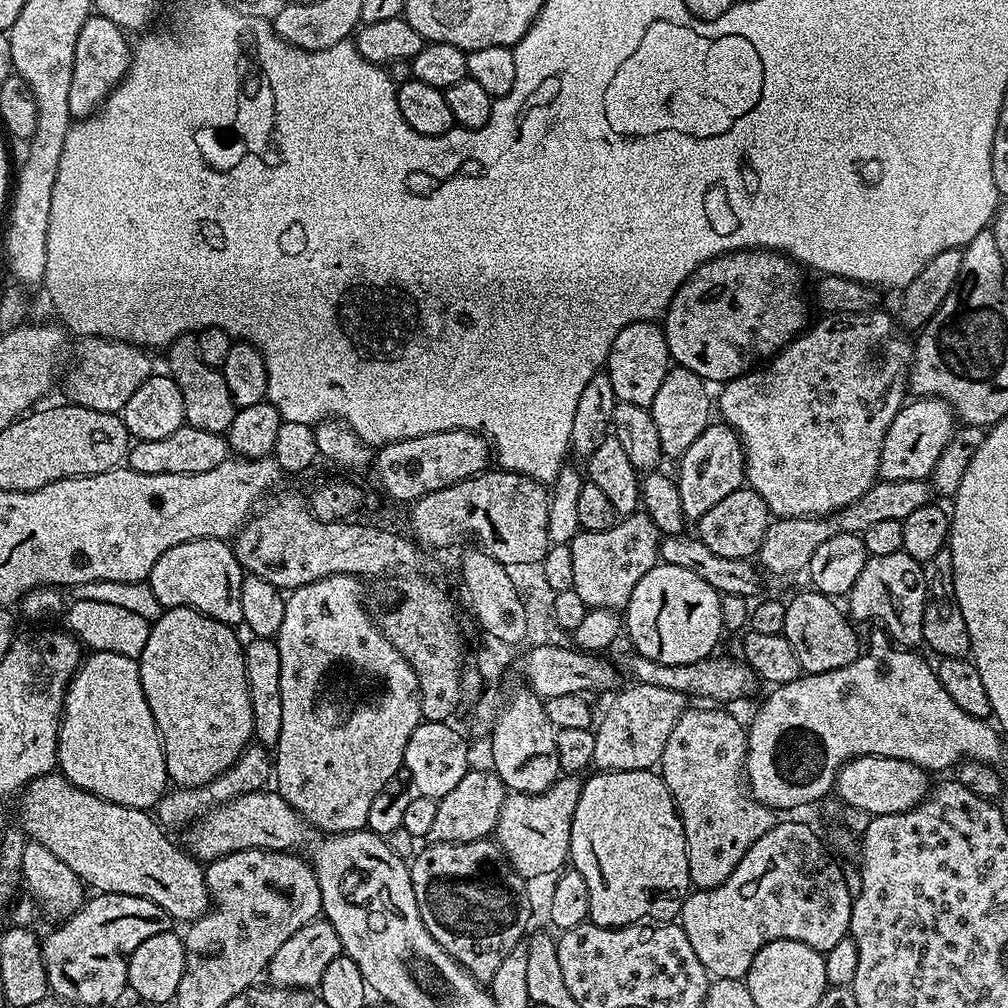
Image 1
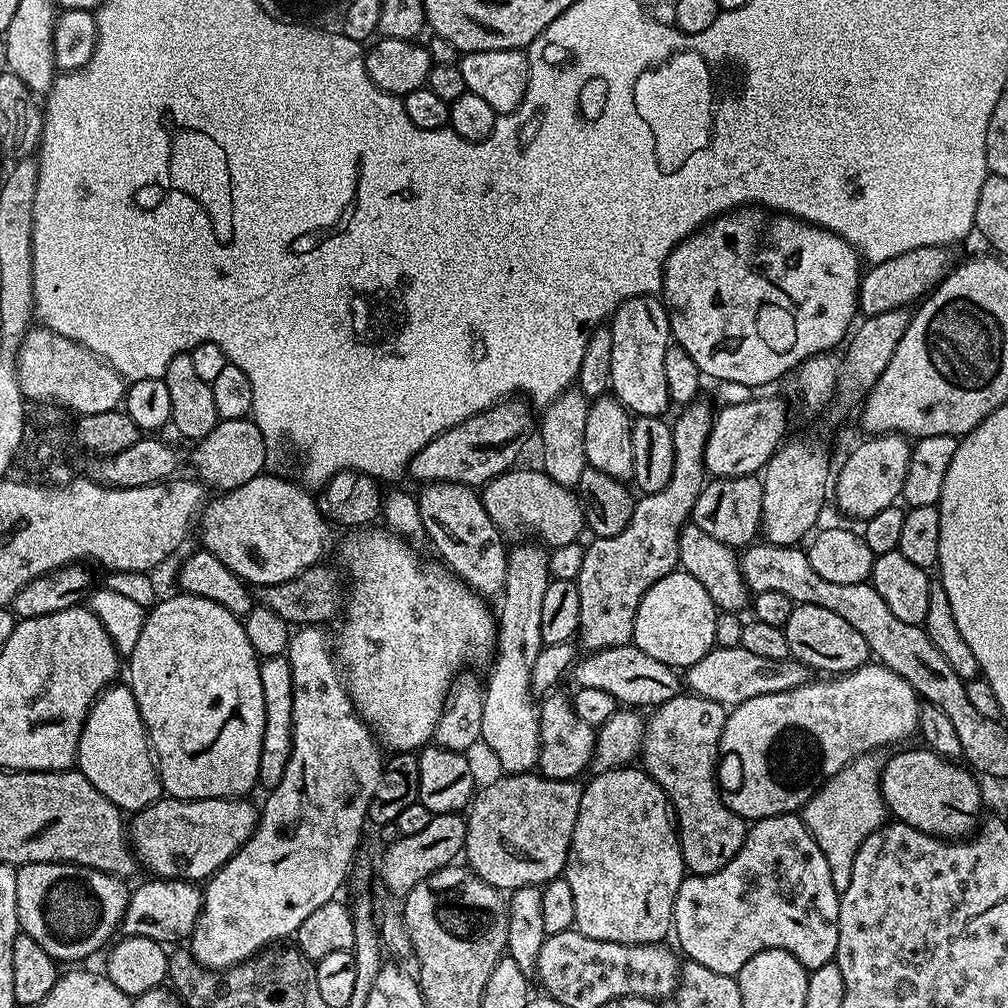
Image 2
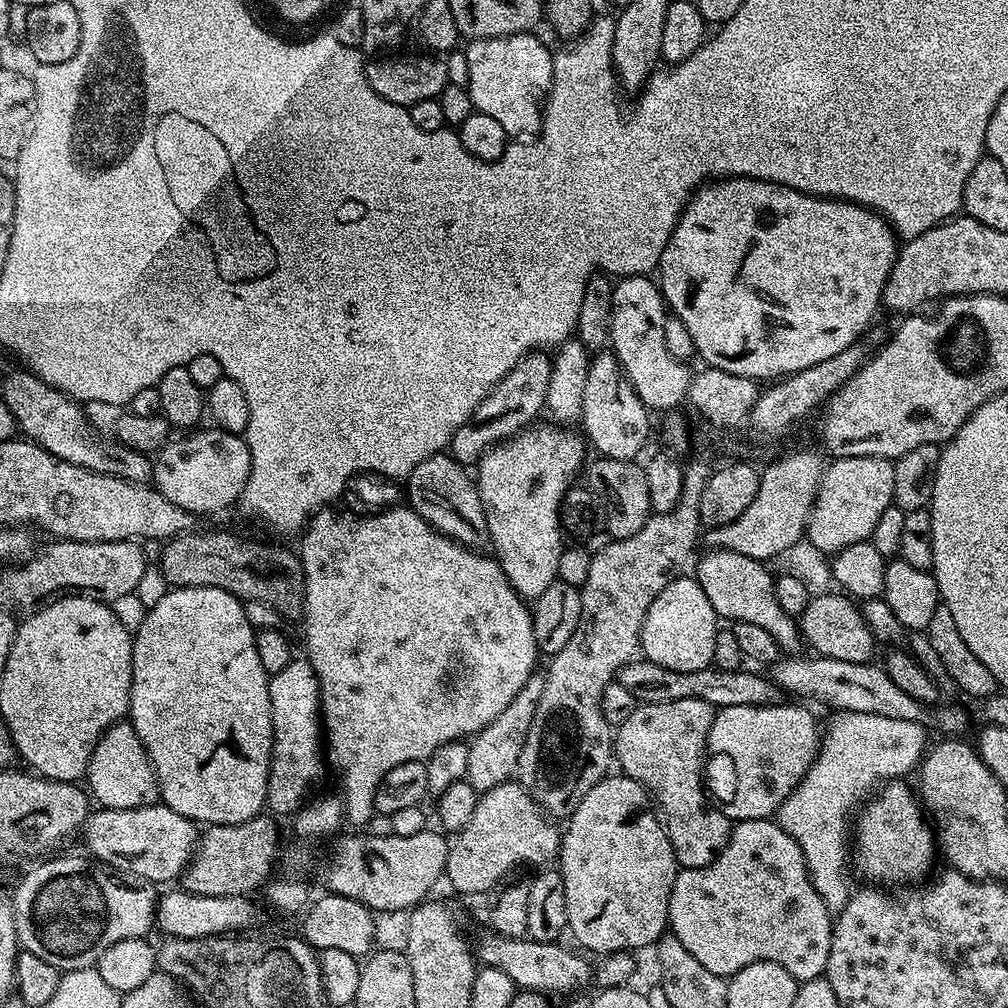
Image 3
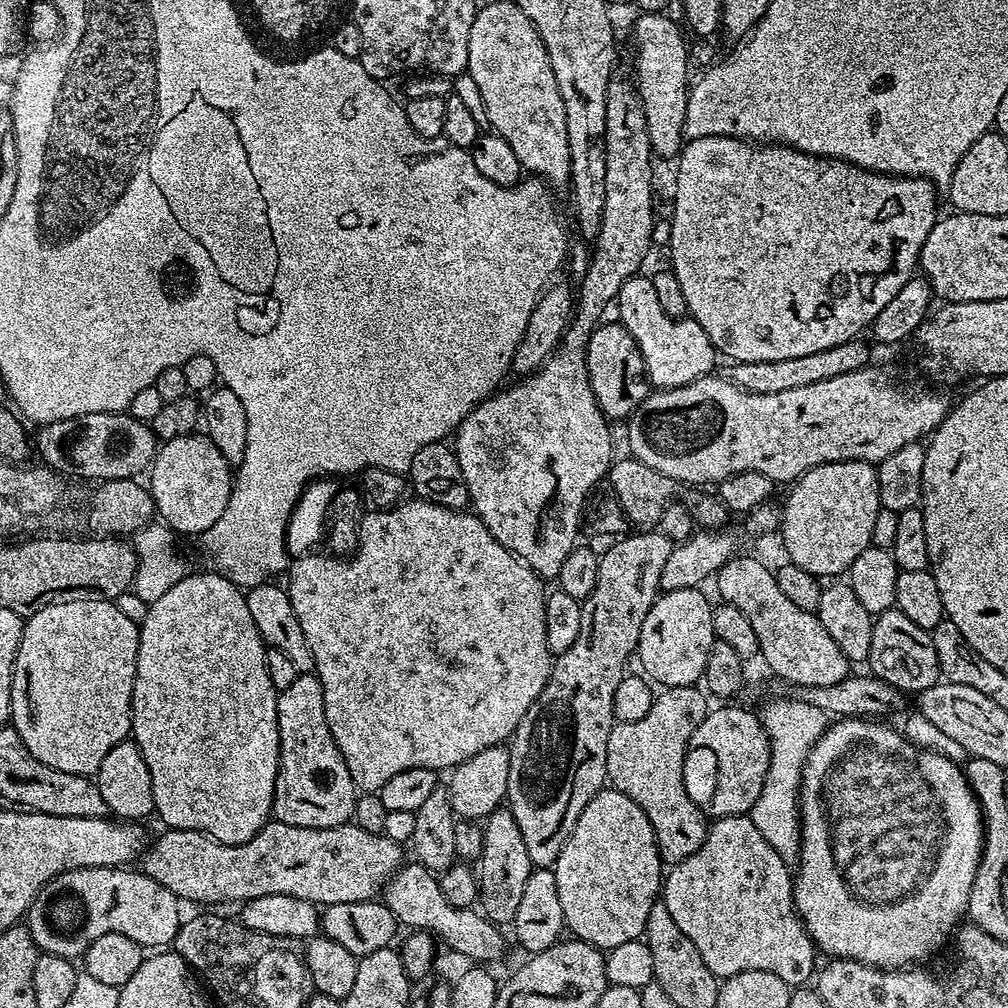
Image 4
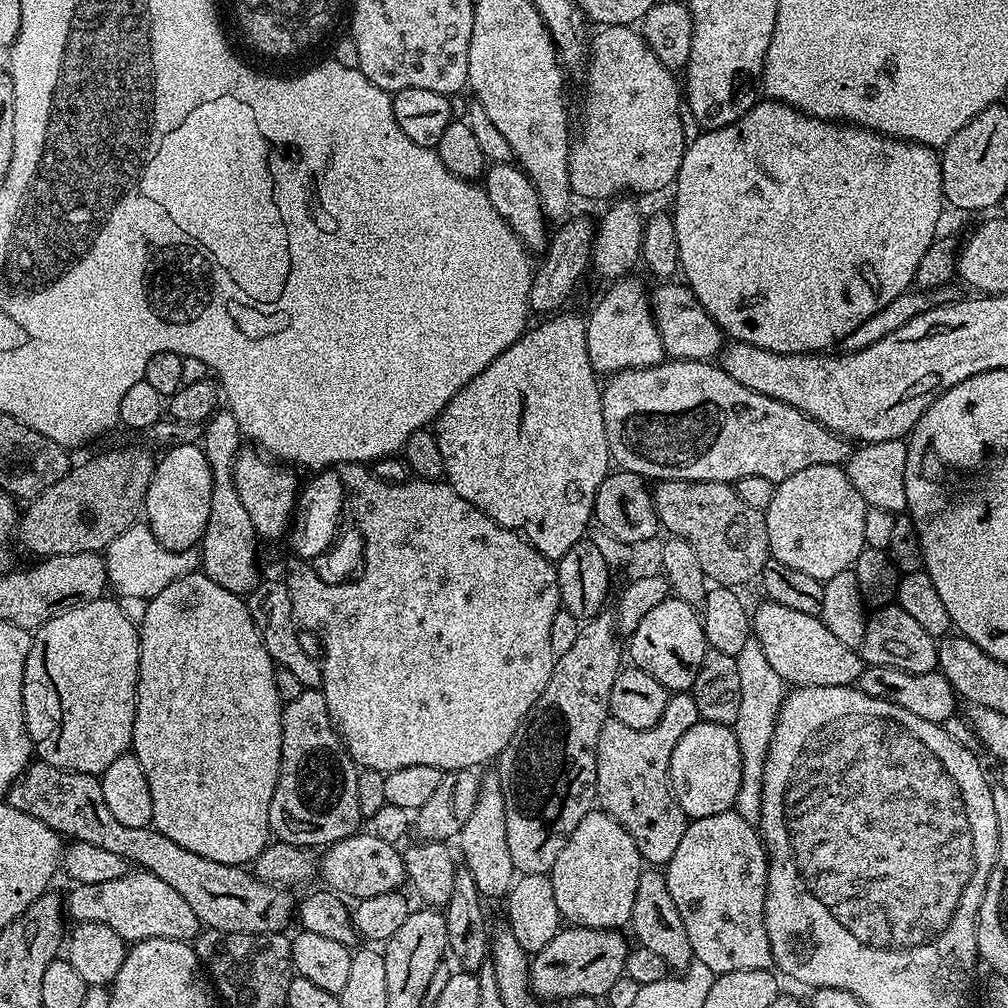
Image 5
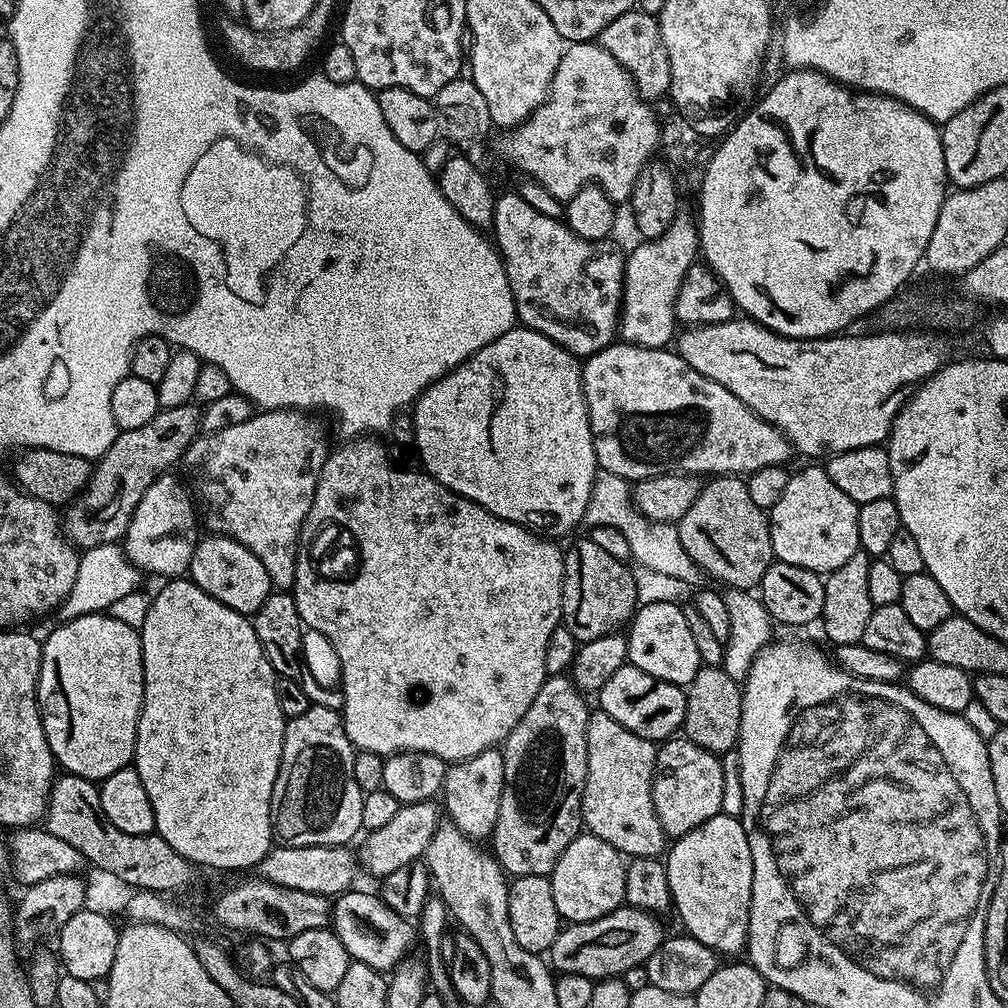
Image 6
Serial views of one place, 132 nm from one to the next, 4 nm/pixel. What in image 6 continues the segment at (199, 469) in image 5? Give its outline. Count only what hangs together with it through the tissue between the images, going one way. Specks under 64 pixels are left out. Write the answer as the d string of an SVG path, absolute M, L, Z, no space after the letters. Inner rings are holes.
M172 475L159 476L150 490L142 494L142 502L138 502L138 510L134 510L134 518L122 541L123 552L133 566L144 574L164 576L160 578L183 577L198 543L198 509L194 497L189 485Z

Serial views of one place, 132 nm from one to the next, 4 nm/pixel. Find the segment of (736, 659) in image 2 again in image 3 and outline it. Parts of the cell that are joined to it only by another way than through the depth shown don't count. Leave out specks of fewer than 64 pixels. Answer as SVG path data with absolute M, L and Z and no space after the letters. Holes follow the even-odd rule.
M788 654L776 661L770 668L770 679L779 686L781 693L792 698L804 700L817 700L825 704L831 710L842 712L857 712L858 714L878 714L882 718L902 718L903 720L923 721L925 705L916 700L906 690L894 686L894 682L888 677L887 671L880 668L876 662L863 664L862 662L838 662L838 658L826 658L825 656L809 655L809 660L803 660L803 655Z

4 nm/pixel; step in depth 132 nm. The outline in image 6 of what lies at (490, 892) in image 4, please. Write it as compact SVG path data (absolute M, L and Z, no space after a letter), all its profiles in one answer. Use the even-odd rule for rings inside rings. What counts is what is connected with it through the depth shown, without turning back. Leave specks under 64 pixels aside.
M499 747L487 748L482 750L482 754L474 754L474 758L448 764L442 789L442 808L450 822L458 826L462 834L466 834L466 838L484 842L491 837L498 822L498 806L502 798L505 774L504 754Z

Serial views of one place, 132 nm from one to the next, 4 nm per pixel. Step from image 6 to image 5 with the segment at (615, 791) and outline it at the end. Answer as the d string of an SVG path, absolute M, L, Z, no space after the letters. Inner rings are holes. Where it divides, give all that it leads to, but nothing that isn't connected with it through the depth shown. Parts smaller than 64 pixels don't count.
M688 692L669 695L668 705L662 718L653 728L634 730L634 726L626 726L626 722L608 719L602 726L602 734L598 734L598 778L596 779L596 799L599 807L613 816L619 824L634 838L634 846L638 846L640 859L648 866L667 866L670 858L674 858L674 850L678 850L682 842L682 834L686 834L686 826L690 817L678 806L676 795L672 792L670 782L670 754L674 754L674 746L678 746L678 738L690 730L690 726L699 724L700 711L694 698Z

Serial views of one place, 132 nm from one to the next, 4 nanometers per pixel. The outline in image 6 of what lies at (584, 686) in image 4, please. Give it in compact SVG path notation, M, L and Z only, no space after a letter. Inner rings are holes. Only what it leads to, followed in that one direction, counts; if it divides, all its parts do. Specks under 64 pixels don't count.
M549 675L548 679L544 681L542 690L538 690L538 698L534 698L534 702L530 702L530 710L526 710L526 714L522 714L522 722L518 722L518 726L514 726L514 730L508 735L507 740L502 745L506 774L504 775L504 785L502 786L502 798L498 806L498 822L494 826L490 837L490 851L509 877L551 877L554 866L562 854L562 850L566 850L566 846L570 846L572 839L581 835L582 821L580 818L580 807L582 806L582 790L586 786L586 726L588 725L588 713L590 711L590 705L584 700L587 700L585 693L577 688L571 675Z

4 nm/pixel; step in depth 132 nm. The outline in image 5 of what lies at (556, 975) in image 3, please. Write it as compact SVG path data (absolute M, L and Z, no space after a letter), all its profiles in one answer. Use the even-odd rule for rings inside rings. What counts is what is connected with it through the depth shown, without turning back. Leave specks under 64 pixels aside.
M370 830L357 831L355 836L342 838L336 844L327 845L328 852L318 860L318 876L324 879L331 891L341 897L353 896L359 902L366 898L378 898L378 894L390 894L403 889L406 884L404 857L401 849L390 842L382 842Z

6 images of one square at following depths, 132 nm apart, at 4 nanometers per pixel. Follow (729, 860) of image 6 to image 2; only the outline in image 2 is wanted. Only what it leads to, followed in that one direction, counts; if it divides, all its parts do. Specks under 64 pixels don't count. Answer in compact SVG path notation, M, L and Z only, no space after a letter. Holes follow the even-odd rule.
M796 814L771 816L770 818L755 821L749 827L748 832L744 835L744 841L738 850L738 854L734 854L734 858L730 858L730 862L726 862L726 866L722 866L714 874L706 874L705 876L685 875L682 886L678 886L678 898L674 902L674 914L672 915L674 940L676 936L677 942L680 943L681 949L679 948L679 951L687 959L706 966L706 970L714 970L714 974L736 976L742 970L742 966L746 966L746 962L750 962L750 958L754 958L754 954L758 954L762 950L778 950L779 948L794 954L794 958L798 958L798 962L802 962L804 968L811 970L818 966L833 963L836 959L839 905L840 893L837 892L834 886L834 878L830 878L830 862L826 862L826 854L822 854L818 842L814 842L814 838L810 834L808 827L804 825L803 819Z

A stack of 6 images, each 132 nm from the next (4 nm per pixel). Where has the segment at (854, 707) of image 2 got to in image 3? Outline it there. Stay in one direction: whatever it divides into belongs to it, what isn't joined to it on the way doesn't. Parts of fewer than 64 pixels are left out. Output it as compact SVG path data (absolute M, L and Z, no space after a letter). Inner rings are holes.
M781 702L779 704L767 704L766 706L730 706L717 711L714 722L710 726L708 735L708 747L706 749L706 763L704 765L704 775L706 777L706 788L711 799L718 805L720 811L728 815L729 820L739 822L742 820L766 820L773 814L779 812L784 799L800 785L800 780L808 773L808 767L816 761L816 753L820 750L822 743L821 725L816 725L816 716L812 712L807 712L804 707L796 702Z

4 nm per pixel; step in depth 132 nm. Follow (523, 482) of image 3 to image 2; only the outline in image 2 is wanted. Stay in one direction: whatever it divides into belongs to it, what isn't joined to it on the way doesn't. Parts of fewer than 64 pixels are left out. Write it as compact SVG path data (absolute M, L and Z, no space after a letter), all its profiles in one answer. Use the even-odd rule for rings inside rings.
M539 543L524 544L521 548L512 548L508 553L508 573L506 574L505 586L502 593L502 601L500 604L500 612L498 608L498 627L496 629L496 651L494 653L494 661L491 663L490 669L492 673L488 676L488 682L483 685L484 705L482 706L482 734L480 735L483 747L488 747L490 751L496 755L496 760L501 764L505 773L513 772L531 772L539 765L540 762L540 710L537 701L534 699L532 691L532 671L534 670L534 662L538 659L538 654L544 649L542 642L542 598L546 595L546 586L550 579L548 574L548 552L545 551Z

